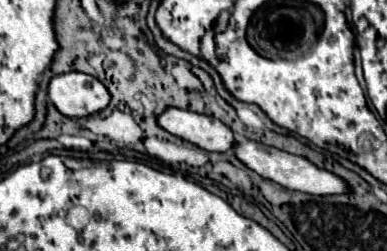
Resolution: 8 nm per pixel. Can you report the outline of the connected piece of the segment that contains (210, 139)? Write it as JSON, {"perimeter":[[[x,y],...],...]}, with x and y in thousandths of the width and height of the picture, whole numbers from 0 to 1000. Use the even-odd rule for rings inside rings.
{"perimeter":[[[426,430],[406,462],[406,494],[437,534],[473,550],[535,606],[587,606],[597,598],[607,550],[571,478],[463,430]]]}

